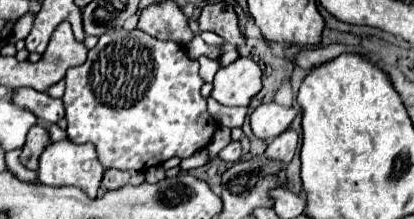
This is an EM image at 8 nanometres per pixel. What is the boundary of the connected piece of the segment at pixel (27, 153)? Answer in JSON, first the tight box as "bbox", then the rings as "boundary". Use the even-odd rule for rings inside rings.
{"bbox":[20,125,50,169],"boundary":[[[34,125],[28,131],[28,139],[26,145],[22,147],[22,155],[20,155],[20,163],[26,169],[38,169],[38,155],[50,145],[50,133],[44,125]]]}

